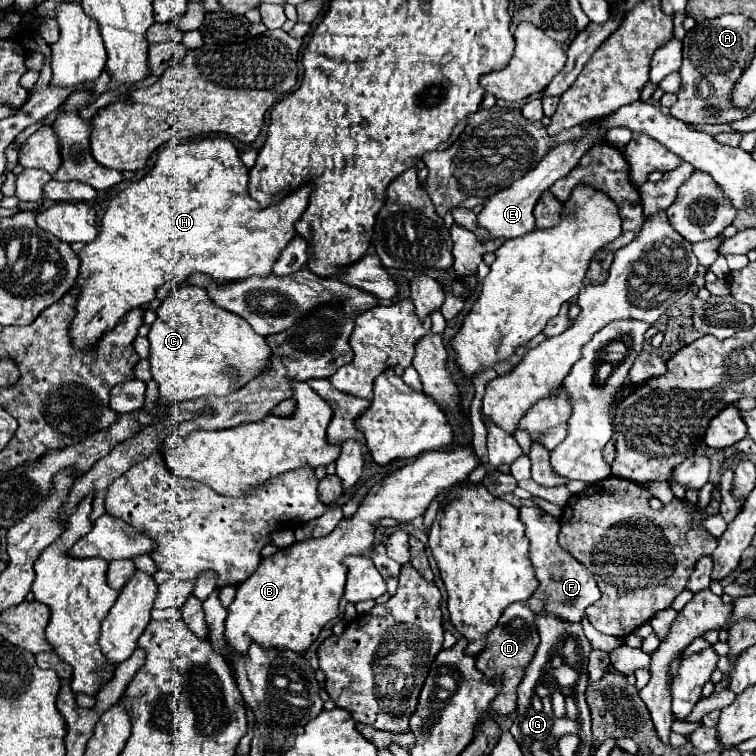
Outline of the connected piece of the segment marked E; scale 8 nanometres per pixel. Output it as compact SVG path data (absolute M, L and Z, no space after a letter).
M583 136L583 140L579 140L579 144L559 144L555 146L531 172L527 172L527 176L523 176L523 180L515 180L515 184L511 188L507 188L507 192L499 192L499 196L491 196L491 200L485 202L481 214L477 216L479 224L483 224L483 228L487 228L491 232L493 238L517 238L523 234L529 234L531 230L535 230L535 220L533 220L533 208L539 200L539 196L549 190L549 186L559 180L561 176L565 176L577 162L579 158L595 144L595 136Z

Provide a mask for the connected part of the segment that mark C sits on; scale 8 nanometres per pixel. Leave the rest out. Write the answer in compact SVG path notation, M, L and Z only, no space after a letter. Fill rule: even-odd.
M200 286L173 288L157 310L145 310L143 322L151 325L151 374L159 384L159 394L165 404L179 404L209 394L225 396L239 384L245 384L245 380L261 374L269 364L269 346L265 338L241 316L213 304L207 291ZM229 368L239 372L239 380L229 378Z

